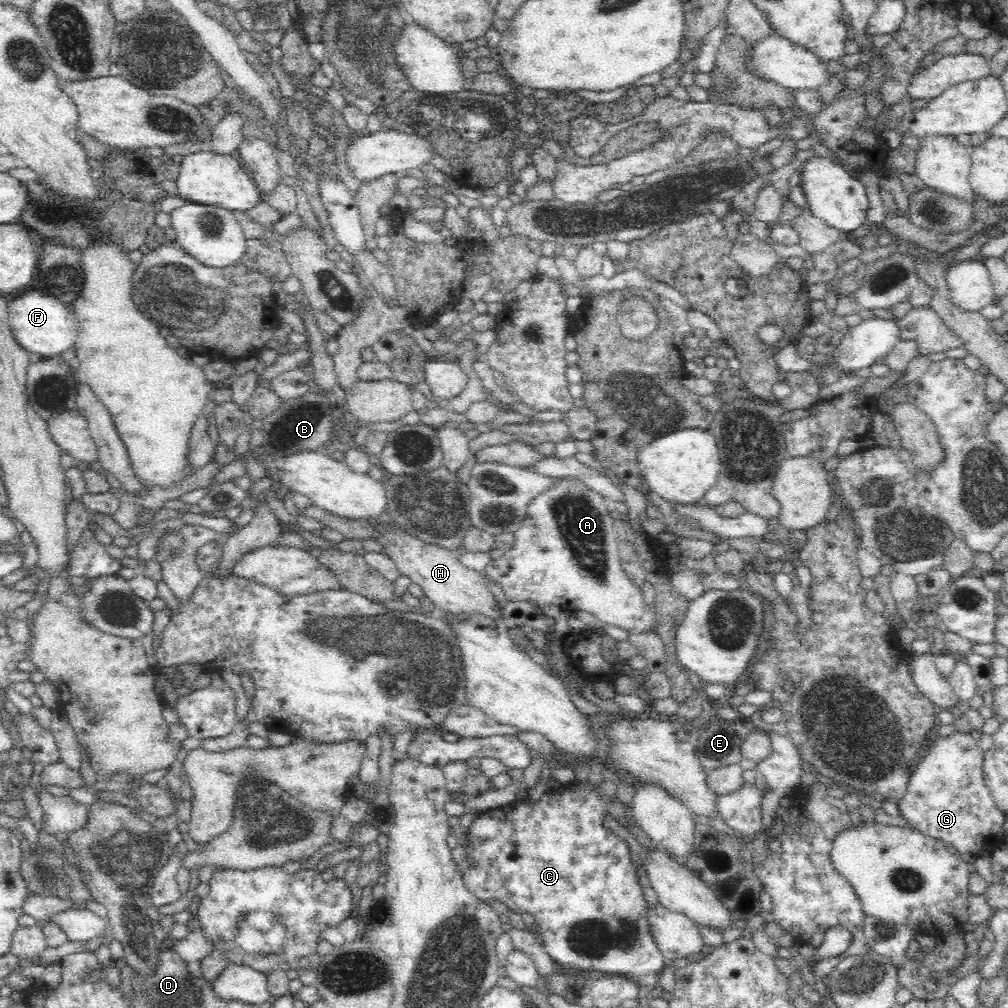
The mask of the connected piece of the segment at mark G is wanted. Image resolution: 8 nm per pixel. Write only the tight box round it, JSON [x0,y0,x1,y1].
[899,731,1005,854]

